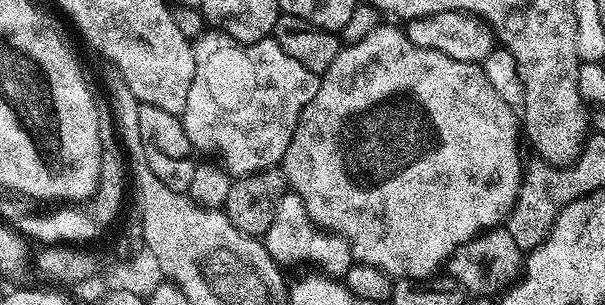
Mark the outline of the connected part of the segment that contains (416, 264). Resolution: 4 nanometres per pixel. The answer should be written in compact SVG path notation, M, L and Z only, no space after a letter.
M381 24L373 28L369 36L357 40L357 44L343 46L333 64L329 64L329 68L323 71L317 96L305 104L297 120L293 140L289 140L289 148L285 148L281 169L290 193L301 196L305 212L309 212L315 225L320 230L345 239L355 262L381 268L381 272L391 275L395 280L429 278L438 275L446 267L457 248L461 248L480 232L498 227L510 214L519 196L525 173L525 161L519 155L519 138L521 142L521 118L516 107L510 106L498 95L497 88L493 88L480 63L462 62L440 50L423 48L410 39L406 29L399 27L398 30L395 26Z

